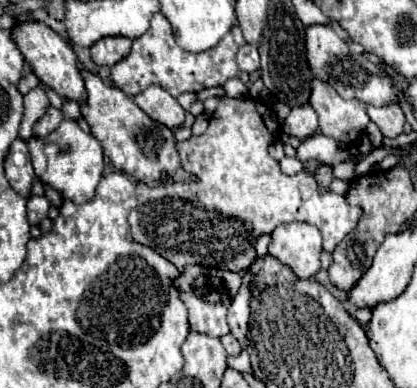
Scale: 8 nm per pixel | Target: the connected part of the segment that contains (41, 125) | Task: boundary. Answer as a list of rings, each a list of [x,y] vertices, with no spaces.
[[[51,106],[51,108],[45,112],[45,116],[35,124],[35,128],[33,128],[35,136],[49,136],[49,134],[59,126],[61,120],[63,120],[61,110],[57,110],[57,108]]]

